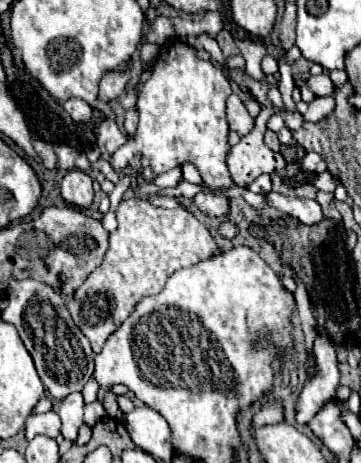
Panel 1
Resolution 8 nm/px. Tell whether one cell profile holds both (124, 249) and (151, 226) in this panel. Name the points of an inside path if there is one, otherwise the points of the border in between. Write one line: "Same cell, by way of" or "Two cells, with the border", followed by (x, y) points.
Same cell, by way of (132, 235)

